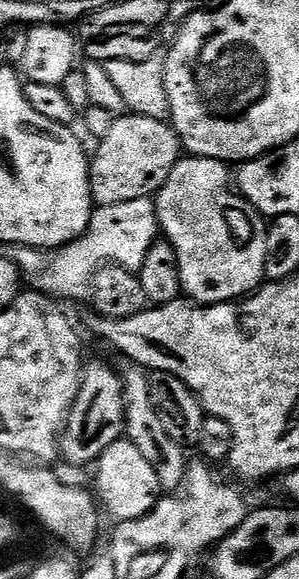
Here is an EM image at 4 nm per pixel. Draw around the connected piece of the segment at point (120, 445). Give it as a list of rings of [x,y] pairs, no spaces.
[[[125,438],[112,442],[108,450],[101,452],[92,471],[95,488],[93,491],[96,493],[97,503],[104,509],[106,516],[115,516],[115,521],[139,519],[151,512],[163,495],[154,468],[144,462],[144,454],[140,454],[140,449],[132,446],[132,442]]]

